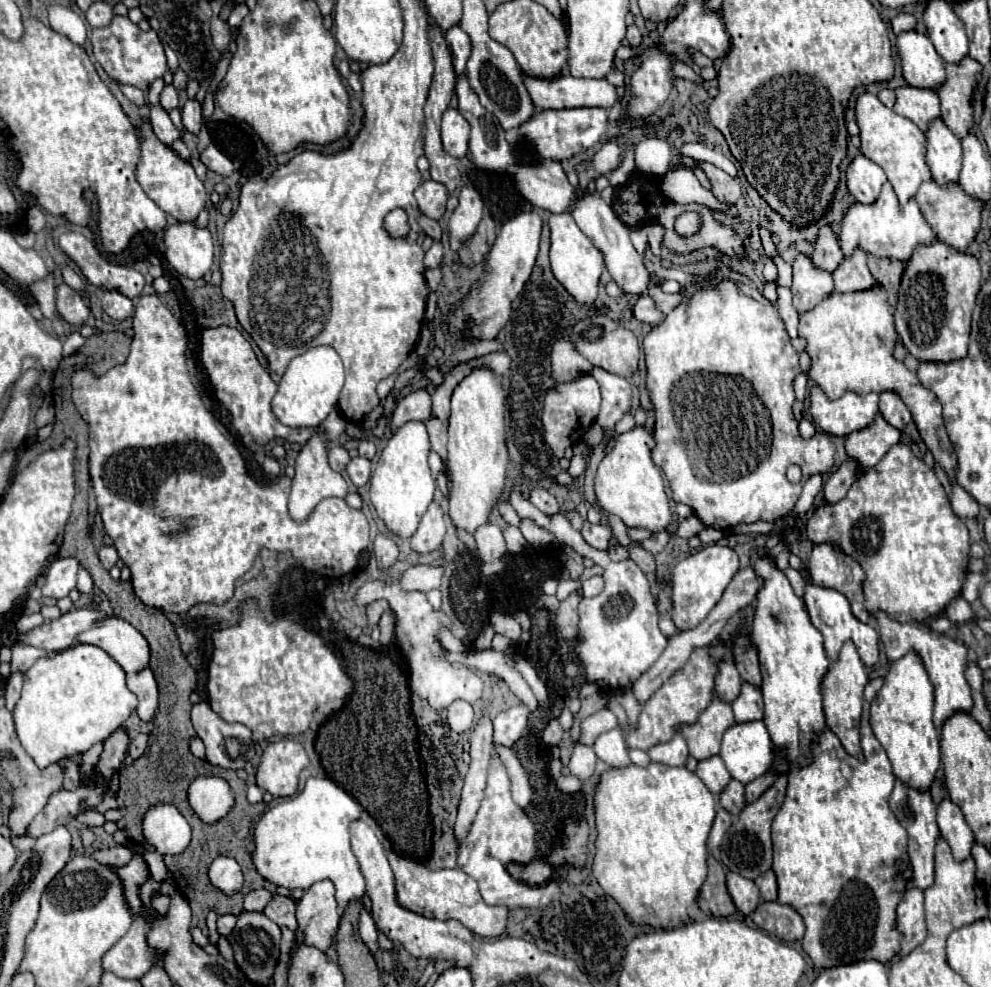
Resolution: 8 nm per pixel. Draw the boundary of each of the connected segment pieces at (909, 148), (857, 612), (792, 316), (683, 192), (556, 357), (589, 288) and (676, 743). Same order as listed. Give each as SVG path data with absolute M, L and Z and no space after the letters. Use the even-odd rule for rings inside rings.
M867 91L857 97L855 117L859 125L861 153L885 171L901 203L907 203L907 199L917 193L917 187L925 179L931 179L931 171L925 163L925 135L921 135L921 129L911 119L897 115L893 109L885 107L877 95Z
M819 543L813 547L807 567L813 583L821 583L821 587L837 587L837 591L849 599L853 615L867 623L869 611L865 609L861 587L865 573L853 557L845 555L837 545Z
M777 287L777 311L785 323L791 337L797 337L797 309L791 303L791 291L787 287Z
M691 169L667 171L665 177L659 181L659 185L661 185L663 195L667 199L671 199L673 203L679 203L679 205L701 203L701 205L709 207L713 213L723 213L723 215L729 215L731 219L739 217L737 207L731 203L723 203L723 201L715 199L715 195L711 191L705 191Z
M557 341L551 349L551 363L553 363L553 377L557 383L565 383L575 379L577 375L585 375L591 371L591 363L573 347L569 341Z
M573 203L563 213L549 215L547 223L551 229L551 249L549 249L551 271L557 277L557 281L575 297L577 303L591 305L597 299L597 285L599 285L599 277L605 269L605 261L603 261L603 253L577 227L571 211L573 211Z
M675 731L673 737L671 737L671 741L653 745L647 753L649 753L651 761L659 761L659 763L665 763L665 765L671 765L671 767L685 765L687 755L689 755L687 743L685 743L681 731Z

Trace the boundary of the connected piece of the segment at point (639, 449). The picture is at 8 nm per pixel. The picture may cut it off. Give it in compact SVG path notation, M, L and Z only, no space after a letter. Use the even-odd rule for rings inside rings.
M635 425L631 431L617 435L613 449L599 463L595 475L595 495L603 511L621 517L625 525L659 533L671 525L671 509L665 495L661 471L651 461L653 447L653 433L647 431L643 425Z

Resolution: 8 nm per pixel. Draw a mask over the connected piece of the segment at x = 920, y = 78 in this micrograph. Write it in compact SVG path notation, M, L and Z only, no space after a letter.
M915 29L899 33L897 53L901 59L903 77L909 85L937 89L937 83L945 79L945 63L925 33Z

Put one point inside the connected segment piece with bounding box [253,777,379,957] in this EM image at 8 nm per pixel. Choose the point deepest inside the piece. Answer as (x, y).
(305, 838)

